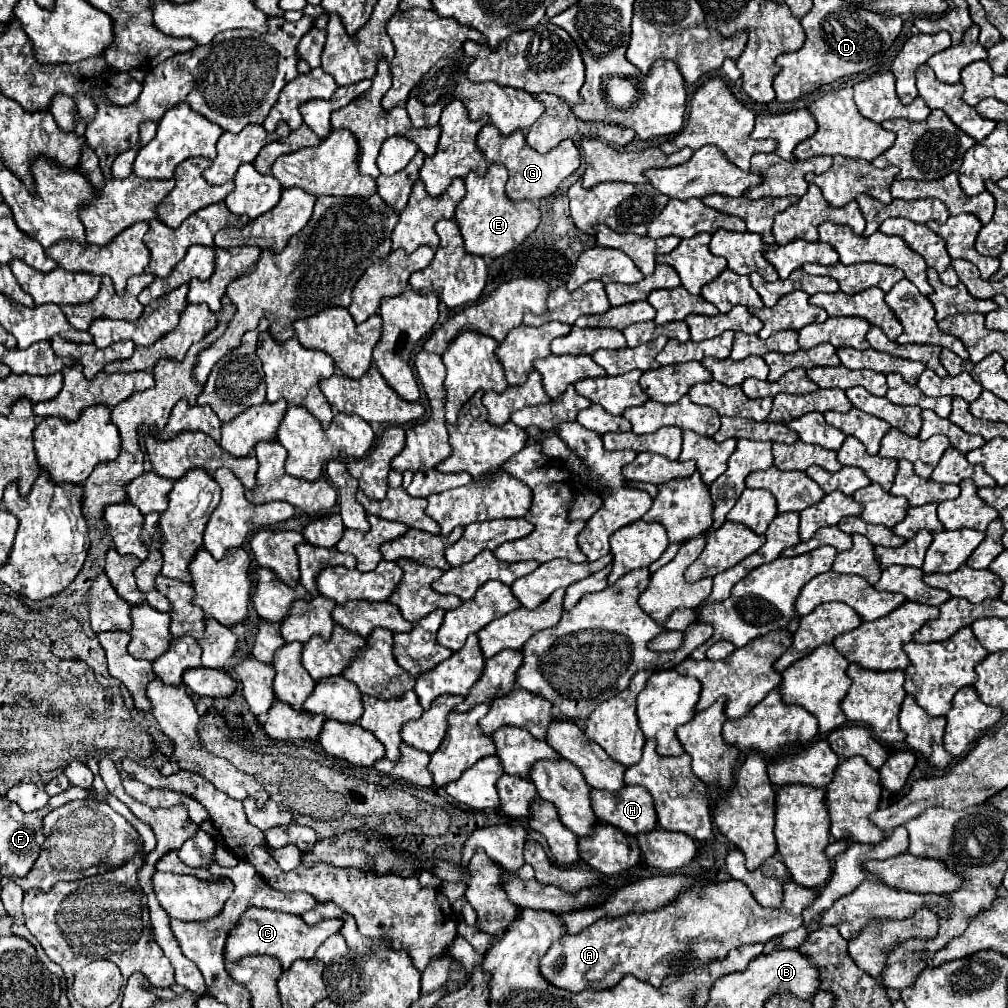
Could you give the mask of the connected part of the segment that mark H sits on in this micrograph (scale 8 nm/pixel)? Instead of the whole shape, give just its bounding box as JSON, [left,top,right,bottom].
[591,785,657,835]

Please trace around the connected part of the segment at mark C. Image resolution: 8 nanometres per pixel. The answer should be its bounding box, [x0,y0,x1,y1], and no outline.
[225,907,343,969]

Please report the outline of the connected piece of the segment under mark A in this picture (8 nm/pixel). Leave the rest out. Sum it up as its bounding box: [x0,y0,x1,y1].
[539,879,817,993]

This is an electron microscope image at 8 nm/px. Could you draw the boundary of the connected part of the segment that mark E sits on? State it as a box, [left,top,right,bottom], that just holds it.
[455,163,539,257]

